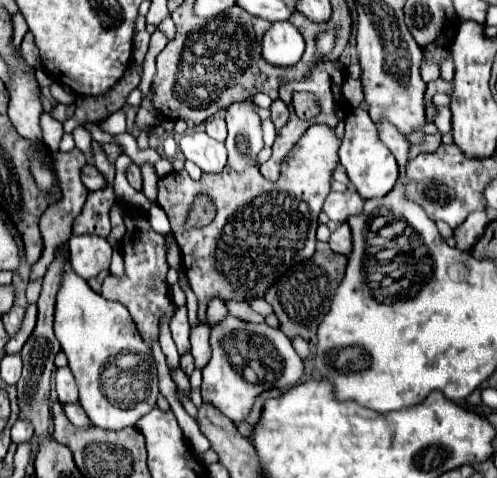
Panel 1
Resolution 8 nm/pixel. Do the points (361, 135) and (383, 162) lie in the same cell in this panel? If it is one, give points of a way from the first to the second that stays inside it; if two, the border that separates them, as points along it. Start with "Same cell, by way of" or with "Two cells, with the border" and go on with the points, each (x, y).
Same cell, by way of (372, 147)

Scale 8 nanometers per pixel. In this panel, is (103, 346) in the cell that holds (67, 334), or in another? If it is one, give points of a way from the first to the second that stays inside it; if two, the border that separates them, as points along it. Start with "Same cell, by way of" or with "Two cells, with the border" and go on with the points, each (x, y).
Same cell, by way of (85, 339)

